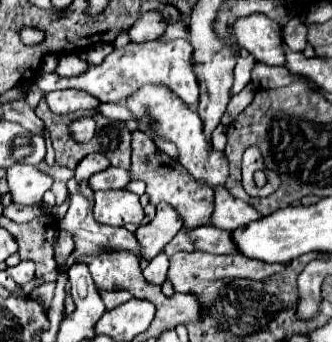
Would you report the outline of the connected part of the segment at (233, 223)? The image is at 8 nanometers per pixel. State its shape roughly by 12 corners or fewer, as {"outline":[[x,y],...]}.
{"outline":[[224,185],[214,189],[214,227],[232,231],[262,215],[232,197]]}

